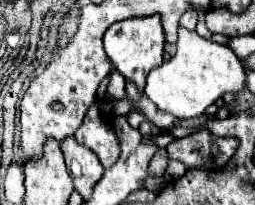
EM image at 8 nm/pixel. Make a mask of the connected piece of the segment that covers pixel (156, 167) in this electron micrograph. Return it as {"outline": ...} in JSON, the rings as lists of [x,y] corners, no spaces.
{"outline":[[[158,149],[156,157],[152,157],[152,161],[150,161],[150,165],[148,165],[148,173],[150,173],[152,177],[162,175],[164,169],[166,169],[166,163],[168,163],[168,153],[166,153],[166,149]]]}

